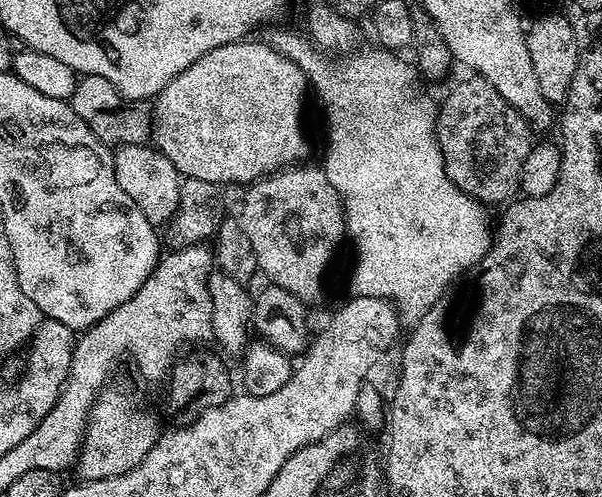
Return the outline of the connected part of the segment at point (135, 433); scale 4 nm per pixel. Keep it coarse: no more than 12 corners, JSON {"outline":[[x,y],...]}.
{"outline":[[126,392],[97,397],[76,463],[116,478],[154,448],[158,420]]}

